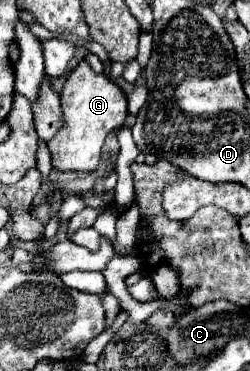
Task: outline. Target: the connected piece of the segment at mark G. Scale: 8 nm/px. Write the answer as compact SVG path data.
M81 60L81 64L77 64L77 68L69 74L65 92L61 92L61 108L65 112L65 124L61 132L47 142L53 156L53 166L57 170L93 172L99 164L105 136L111 130L121 128L125 122L127 96L113 80L109 80L105 74L93 72L93 68Z

